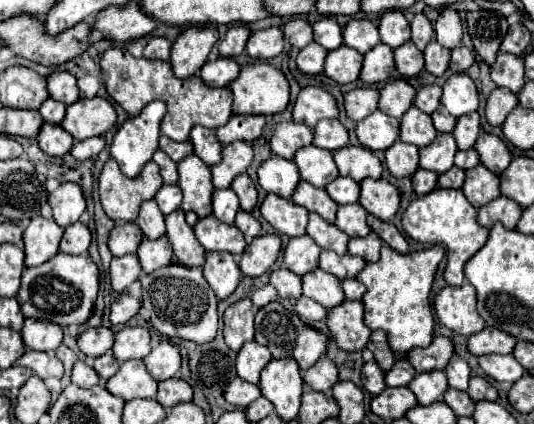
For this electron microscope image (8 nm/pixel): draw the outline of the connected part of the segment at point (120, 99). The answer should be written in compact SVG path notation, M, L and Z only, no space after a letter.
M112 46L108 48L102 58L100 58L100 68L102 68L102 74L104 74L104 84L106 84L106 90L110 94L110 98L114 102L118 102L128 114L136 114L138 110L144 108L146 102L152 102L152 100L162 100L166 102L166 114L164 114L164 120L162 120L162 126L160 126L160 132L176 142L182 142L182 140L188 140L188 134L190 134L190 128L200 124L200 126L206 126L206 128L220 128L224 126L230 116L232 116L232 92L230 88L208 88L206 84L202 84L202 80L198 76L190 76L190 78L176 78L170 64L166 60L148 60L148 58L134 58L126 46Z

